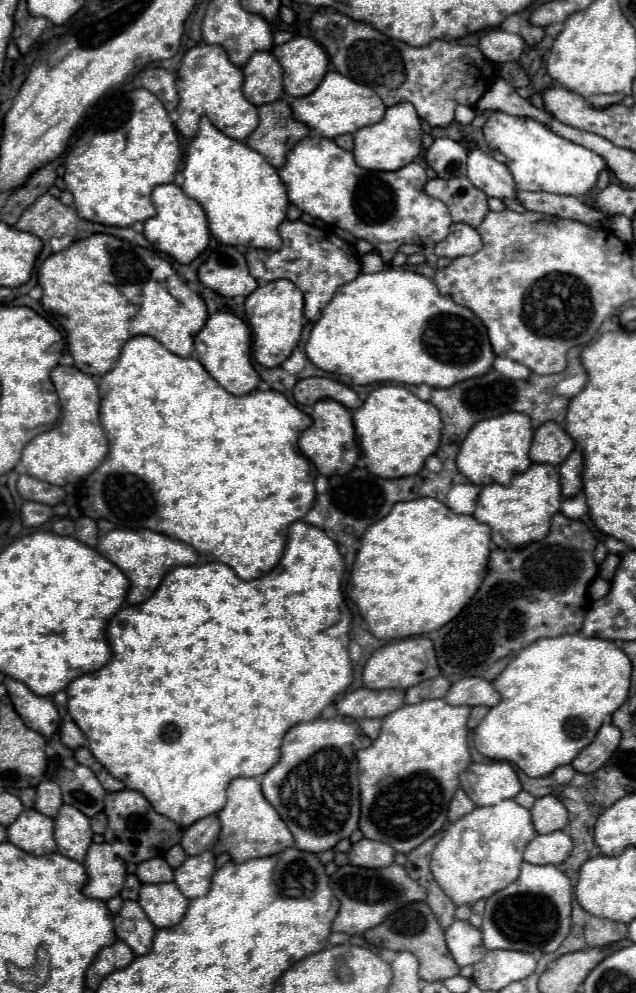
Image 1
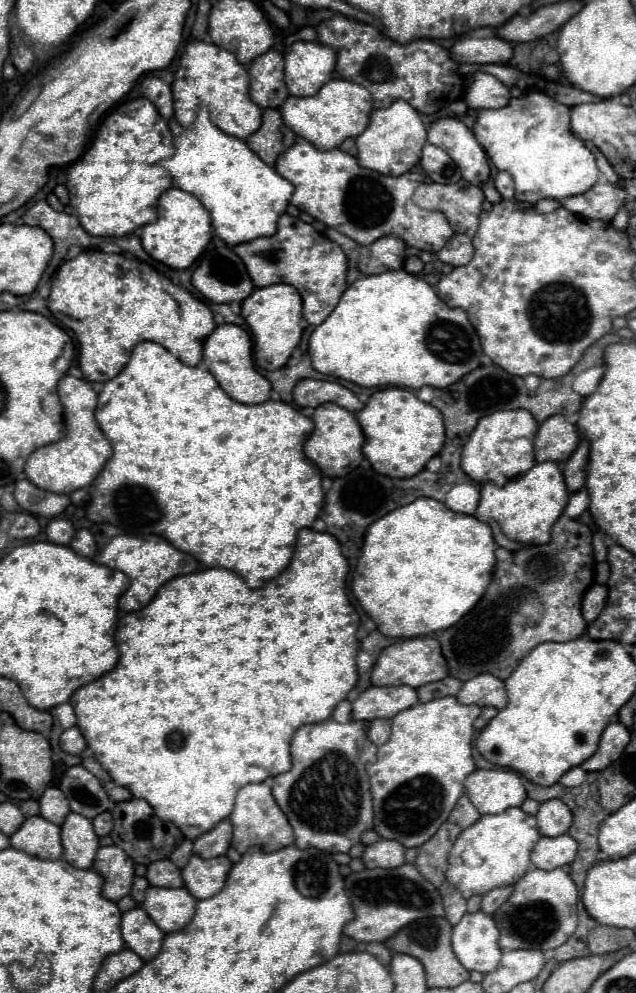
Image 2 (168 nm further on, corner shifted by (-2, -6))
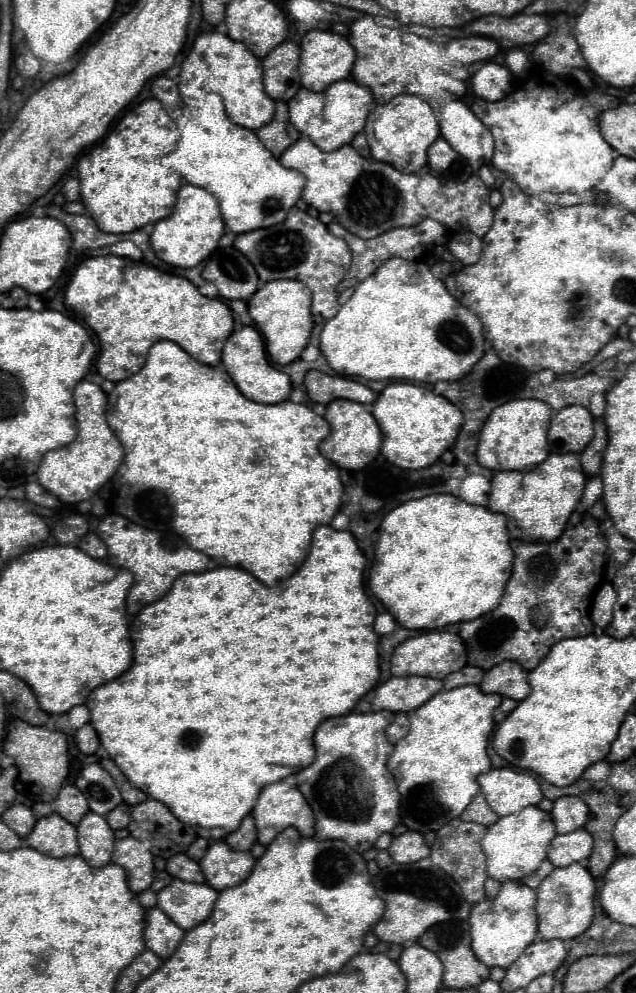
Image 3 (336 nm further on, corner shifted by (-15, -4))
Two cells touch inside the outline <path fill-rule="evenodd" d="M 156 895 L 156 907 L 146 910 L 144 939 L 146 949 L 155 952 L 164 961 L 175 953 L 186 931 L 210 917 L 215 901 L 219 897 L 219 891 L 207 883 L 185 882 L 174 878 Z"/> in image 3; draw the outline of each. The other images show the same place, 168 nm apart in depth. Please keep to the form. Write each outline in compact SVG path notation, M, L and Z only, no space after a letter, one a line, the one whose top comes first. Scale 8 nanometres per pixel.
M174 878L156 895L156 908L163 910L177 926L189 931L210 917L219 891L207 883L185 882Z
M156 907L146 910L145 923L146 949L155 952L162 961L168 960L183 941L186 931Z

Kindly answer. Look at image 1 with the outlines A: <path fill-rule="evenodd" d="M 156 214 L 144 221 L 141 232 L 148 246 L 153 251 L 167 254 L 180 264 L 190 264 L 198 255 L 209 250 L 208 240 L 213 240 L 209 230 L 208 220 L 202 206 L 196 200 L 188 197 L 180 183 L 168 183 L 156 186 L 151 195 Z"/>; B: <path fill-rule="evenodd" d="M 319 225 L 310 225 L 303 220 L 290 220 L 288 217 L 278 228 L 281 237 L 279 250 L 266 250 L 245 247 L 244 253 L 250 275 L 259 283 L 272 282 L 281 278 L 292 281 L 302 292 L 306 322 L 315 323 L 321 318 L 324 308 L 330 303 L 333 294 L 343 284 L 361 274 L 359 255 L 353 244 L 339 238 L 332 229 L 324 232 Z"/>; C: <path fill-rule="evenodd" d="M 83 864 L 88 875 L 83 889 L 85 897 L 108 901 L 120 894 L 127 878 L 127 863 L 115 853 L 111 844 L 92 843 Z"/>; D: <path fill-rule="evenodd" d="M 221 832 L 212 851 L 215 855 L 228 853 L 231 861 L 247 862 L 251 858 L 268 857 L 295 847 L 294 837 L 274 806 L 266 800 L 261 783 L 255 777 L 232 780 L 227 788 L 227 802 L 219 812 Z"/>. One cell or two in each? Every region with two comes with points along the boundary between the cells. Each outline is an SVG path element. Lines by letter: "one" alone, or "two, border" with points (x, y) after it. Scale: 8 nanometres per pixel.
A: one
B: one
C: one
D: one

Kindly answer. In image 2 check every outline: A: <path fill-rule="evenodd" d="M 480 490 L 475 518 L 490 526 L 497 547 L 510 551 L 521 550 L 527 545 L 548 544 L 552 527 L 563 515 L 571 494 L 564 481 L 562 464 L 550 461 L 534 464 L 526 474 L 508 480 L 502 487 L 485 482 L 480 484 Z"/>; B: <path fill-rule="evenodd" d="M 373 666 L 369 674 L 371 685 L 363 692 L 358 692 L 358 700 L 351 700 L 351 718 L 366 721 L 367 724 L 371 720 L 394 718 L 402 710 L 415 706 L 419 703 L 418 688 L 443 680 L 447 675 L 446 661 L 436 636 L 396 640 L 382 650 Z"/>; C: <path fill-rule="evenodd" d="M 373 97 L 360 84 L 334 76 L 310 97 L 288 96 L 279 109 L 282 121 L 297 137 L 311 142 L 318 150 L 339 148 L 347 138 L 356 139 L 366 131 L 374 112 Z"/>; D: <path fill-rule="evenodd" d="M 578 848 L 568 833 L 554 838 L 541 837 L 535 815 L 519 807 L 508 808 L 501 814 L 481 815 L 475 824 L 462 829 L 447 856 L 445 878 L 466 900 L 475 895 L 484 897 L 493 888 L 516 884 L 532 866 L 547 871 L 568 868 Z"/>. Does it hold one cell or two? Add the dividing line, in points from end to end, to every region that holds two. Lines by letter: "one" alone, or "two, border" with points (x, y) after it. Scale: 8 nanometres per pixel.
A: one
B: two, border (371, 685), (410, 685), (416, 689)
C: one
D: two, border (541, 837), (531, 849), (530, 863), (532, 865)

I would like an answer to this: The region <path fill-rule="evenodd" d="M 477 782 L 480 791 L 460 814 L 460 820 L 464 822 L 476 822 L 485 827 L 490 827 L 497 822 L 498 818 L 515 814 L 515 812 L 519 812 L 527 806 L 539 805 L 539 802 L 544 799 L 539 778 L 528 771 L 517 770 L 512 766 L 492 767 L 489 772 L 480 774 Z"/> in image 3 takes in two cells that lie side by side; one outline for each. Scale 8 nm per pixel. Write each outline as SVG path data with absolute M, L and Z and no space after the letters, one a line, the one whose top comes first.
M501 767L494 768L487 773L480 774L477 778L480 791L485 795L487 804L498 816L508 816L515 814L527 806L539 805L544 799L540 788L540 780L528 771L517 770L517 768Z
M481 791L477 793L469 806L460 814L460 820L464 822L476 822L485 827L490 827L492 824L495 824L498 818L500 816L487 804L485 795Z

